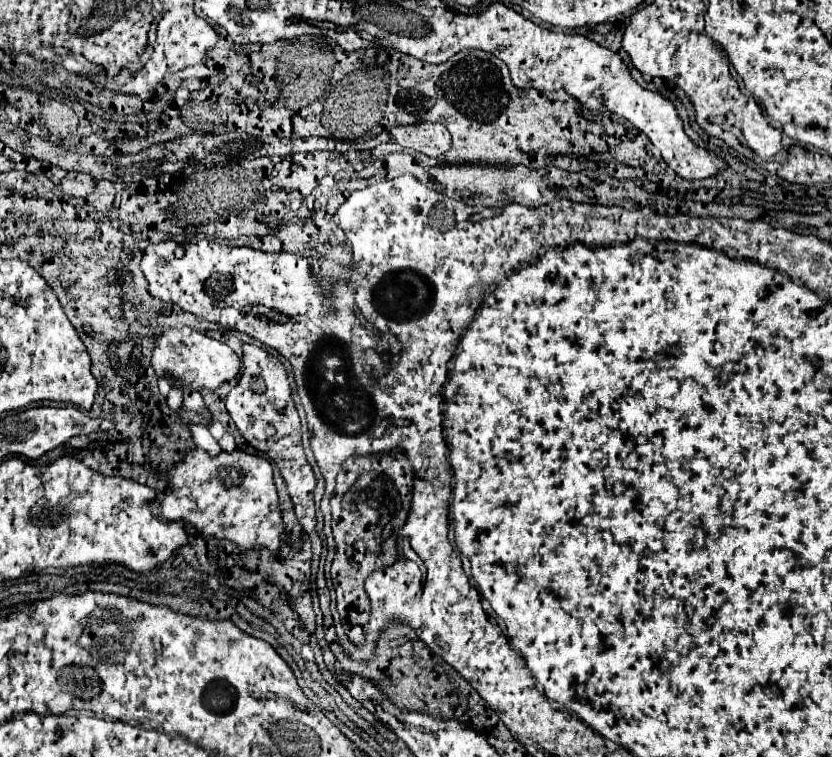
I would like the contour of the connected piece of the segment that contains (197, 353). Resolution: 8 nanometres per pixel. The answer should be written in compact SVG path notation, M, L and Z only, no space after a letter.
M183 327L183 329L167 329L157 341L155 341L155 351L151 357L153 369L157 375L163 375L165 371L171 371L177 381L169 383L171 387L179 387L179 389L193 389L199 391L201 387L205 389L217 389L223 381L233 379L239 369L241 369L241 359L235 355L235 351L215 339L209 339L207 335L203 335L201 331L195 331L191 327Z

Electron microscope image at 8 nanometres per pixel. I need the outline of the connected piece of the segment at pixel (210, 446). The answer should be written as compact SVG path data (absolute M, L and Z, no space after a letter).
M193 425L193 427L191 427L191 433L193 433L193 439L195 439L195 443L197 443L199 449L203 449L203 451L207 451L207 453L211 453L211 455L219 455L221 445L219 445L217 439L213 439L213 435L209 433L207 427L203 427L203 425Z

